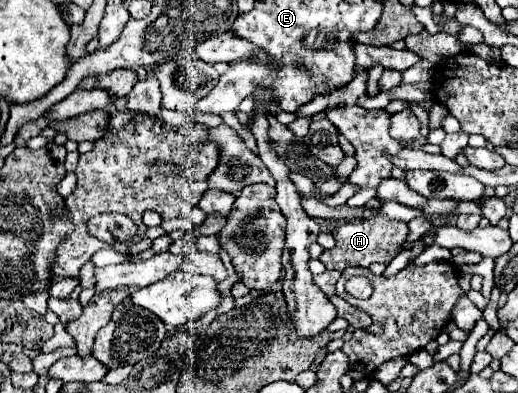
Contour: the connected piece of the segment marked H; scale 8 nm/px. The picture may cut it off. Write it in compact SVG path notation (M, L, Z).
M373 214L361 220L341 220L333 228L337 246L333 250L323 250L319 260L325 264L327 270L339 270L339 272L343 272L349 266L371 266L373 262L387 264L391 256L395 256L399 246L405 242L407 234L409 234L407 222L391 220L385 214Z

